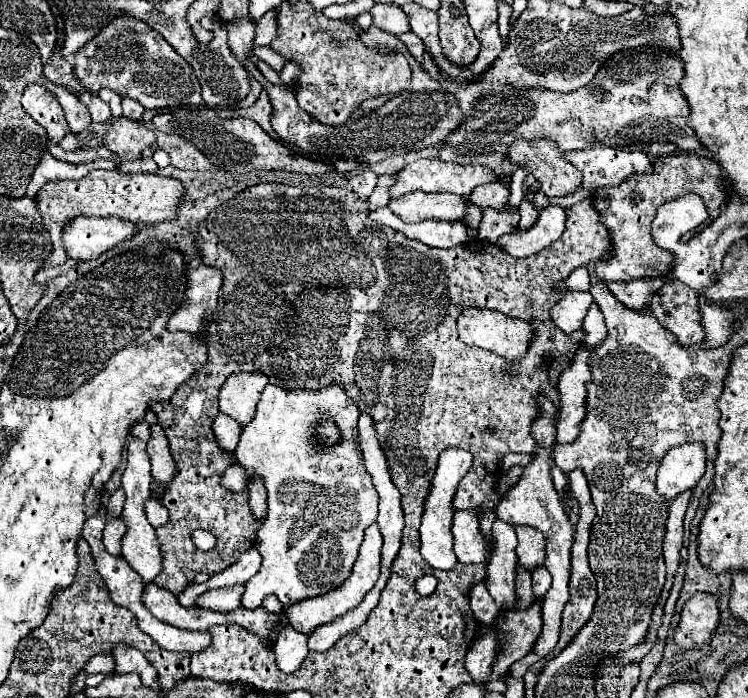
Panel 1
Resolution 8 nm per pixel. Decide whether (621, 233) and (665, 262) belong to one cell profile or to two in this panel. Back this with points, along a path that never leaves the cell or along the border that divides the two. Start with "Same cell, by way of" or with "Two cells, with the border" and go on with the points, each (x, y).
Same cell, by way of (633, 239)

